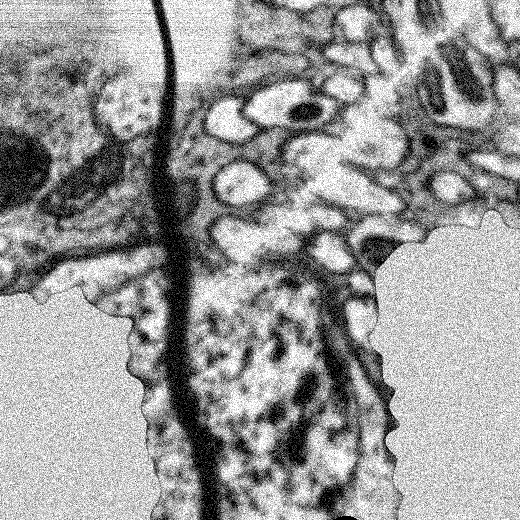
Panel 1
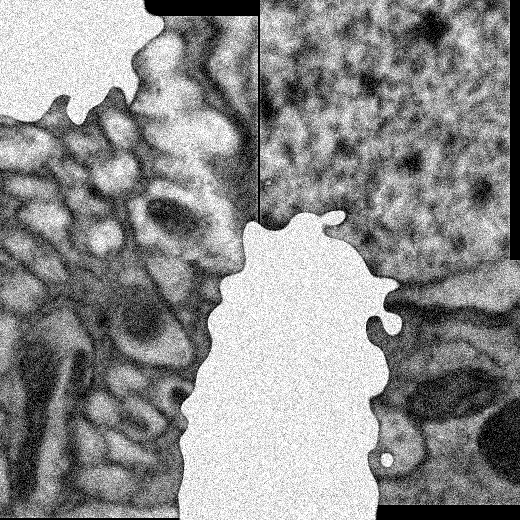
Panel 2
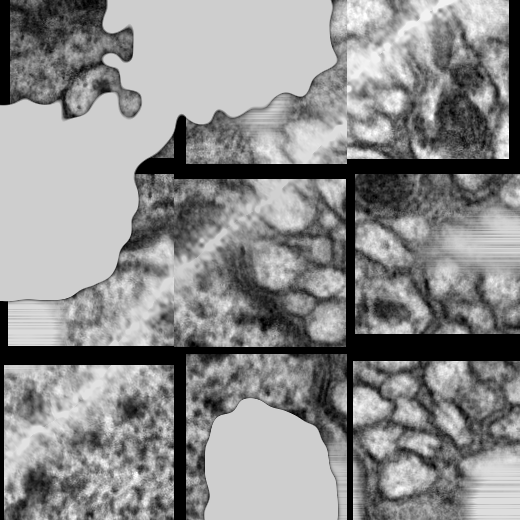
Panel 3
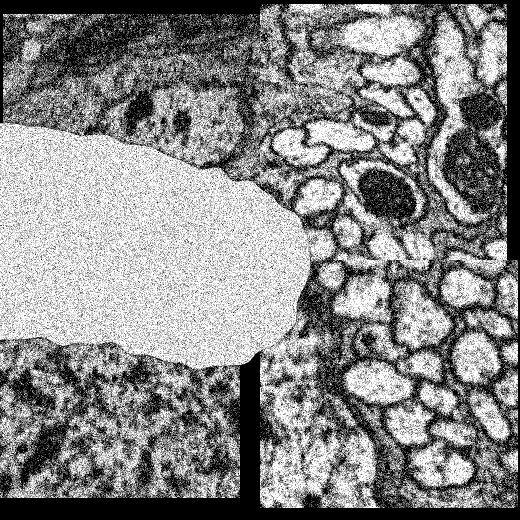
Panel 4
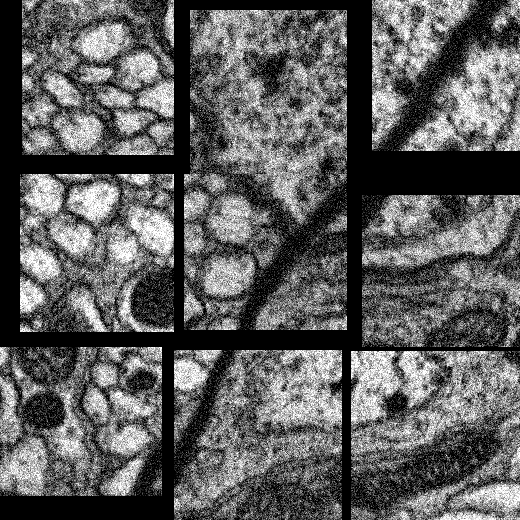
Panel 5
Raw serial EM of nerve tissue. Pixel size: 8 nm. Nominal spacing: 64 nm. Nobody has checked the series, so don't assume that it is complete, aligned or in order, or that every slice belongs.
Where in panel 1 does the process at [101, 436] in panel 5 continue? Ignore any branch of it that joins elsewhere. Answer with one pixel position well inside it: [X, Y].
[357, 24]

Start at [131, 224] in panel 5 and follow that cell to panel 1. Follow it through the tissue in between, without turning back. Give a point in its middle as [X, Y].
[351, 190]

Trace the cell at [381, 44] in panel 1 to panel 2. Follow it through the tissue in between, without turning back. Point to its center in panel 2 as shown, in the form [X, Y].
[90, 445]

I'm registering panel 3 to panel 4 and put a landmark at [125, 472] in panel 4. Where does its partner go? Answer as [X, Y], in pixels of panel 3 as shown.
[115, 515]

